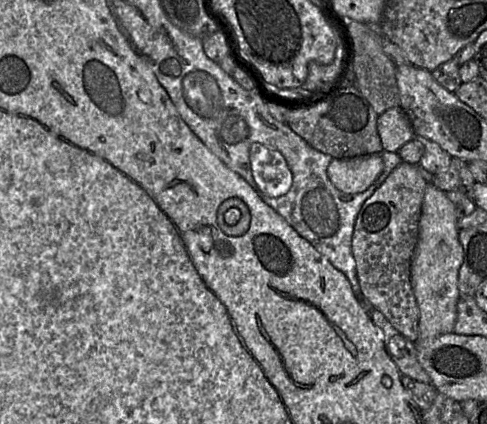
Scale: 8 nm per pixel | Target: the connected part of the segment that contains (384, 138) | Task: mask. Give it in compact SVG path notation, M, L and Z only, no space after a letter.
M400 106L390 108L378 116L377 131L383 150L397 152L415 137L411 122Z

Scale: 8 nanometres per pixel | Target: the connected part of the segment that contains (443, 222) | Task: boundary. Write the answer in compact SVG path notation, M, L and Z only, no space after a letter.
M427 183L417 244L411 260L411 285L419 308L419 337L416 342L431 342L454 330L460 299L458 273L463 262L458 221L455 207L446 192Z

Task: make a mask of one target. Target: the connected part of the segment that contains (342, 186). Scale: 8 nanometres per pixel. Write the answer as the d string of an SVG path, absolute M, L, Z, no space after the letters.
M372 154L348 159L334 159L327 168L333 185L345 194L364 192L383 169L380 155Z

